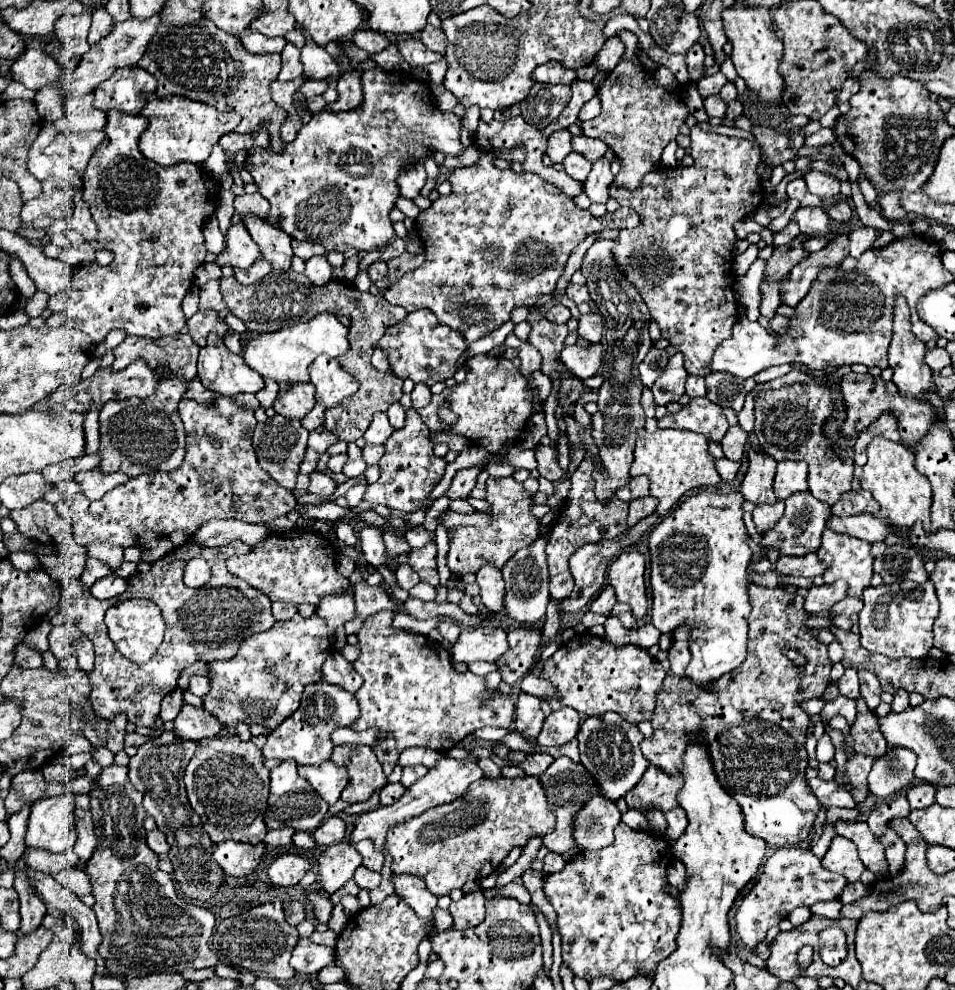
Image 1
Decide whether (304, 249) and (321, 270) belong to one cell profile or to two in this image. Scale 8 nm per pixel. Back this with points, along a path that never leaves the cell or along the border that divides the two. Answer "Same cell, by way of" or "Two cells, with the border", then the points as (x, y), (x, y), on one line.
Two cells, with the border (306, 262), (310, 258), (313, 258), (317, 255), (327, 256)

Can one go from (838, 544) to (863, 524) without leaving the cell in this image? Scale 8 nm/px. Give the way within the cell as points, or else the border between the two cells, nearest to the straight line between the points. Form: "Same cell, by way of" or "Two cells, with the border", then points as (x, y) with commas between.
Two cells, with the border (826, 528), (830, 529), (831, 531), (835, 531), (835, 533), (852, 535), (854, 538), (862, 539), (872, 544)

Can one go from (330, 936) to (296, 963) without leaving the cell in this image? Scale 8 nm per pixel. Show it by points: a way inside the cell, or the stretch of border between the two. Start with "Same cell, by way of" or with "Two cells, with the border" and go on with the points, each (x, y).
Two cells, with the border (309, 938), (310, 941), (312, 941), (312, 943), (316, 943), (316, 945), (324, 945), (324, 947), (332, 947), (332, 949), (334, 949)

